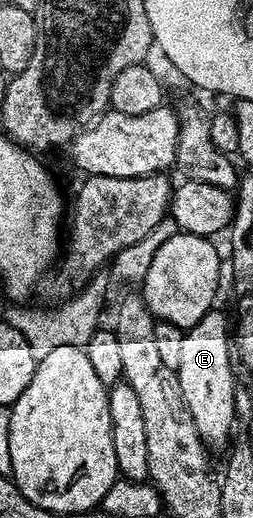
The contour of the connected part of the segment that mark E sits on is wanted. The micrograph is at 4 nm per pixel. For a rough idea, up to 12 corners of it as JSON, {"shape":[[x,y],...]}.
{"shape":[[229,319],[183,334],[181,395],[208,447],[232,436]]}

